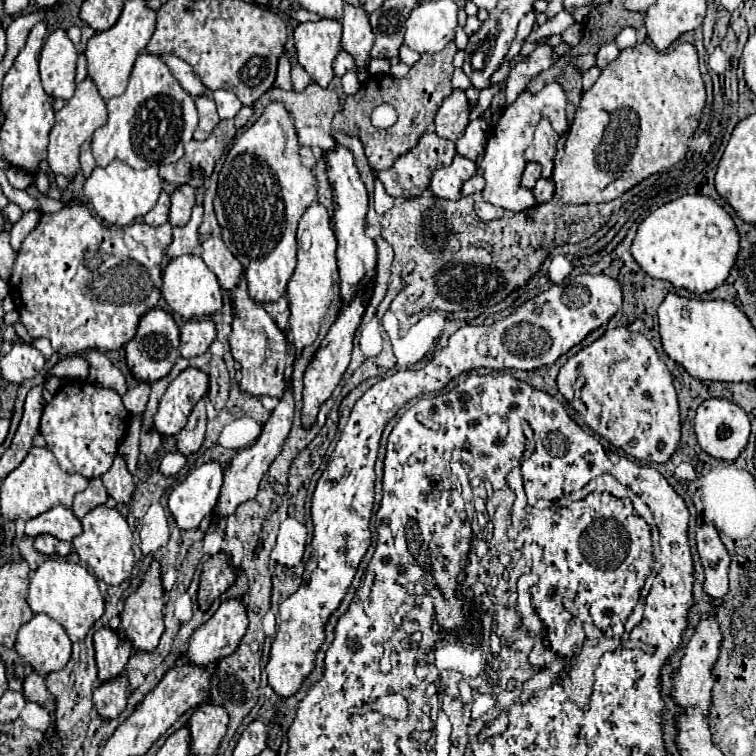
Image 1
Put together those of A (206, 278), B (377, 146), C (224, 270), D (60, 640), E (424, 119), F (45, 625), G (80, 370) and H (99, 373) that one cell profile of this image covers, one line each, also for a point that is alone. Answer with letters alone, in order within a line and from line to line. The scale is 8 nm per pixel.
A
B E
C
D F
G
H

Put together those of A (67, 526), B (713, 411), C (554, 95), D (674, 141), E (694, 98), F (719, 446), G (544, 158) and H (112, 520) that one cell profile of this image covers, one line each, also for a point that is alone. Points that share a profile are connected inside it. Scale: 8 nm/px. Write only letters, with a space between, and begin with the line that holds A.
A
B F
C
D E
G
H

